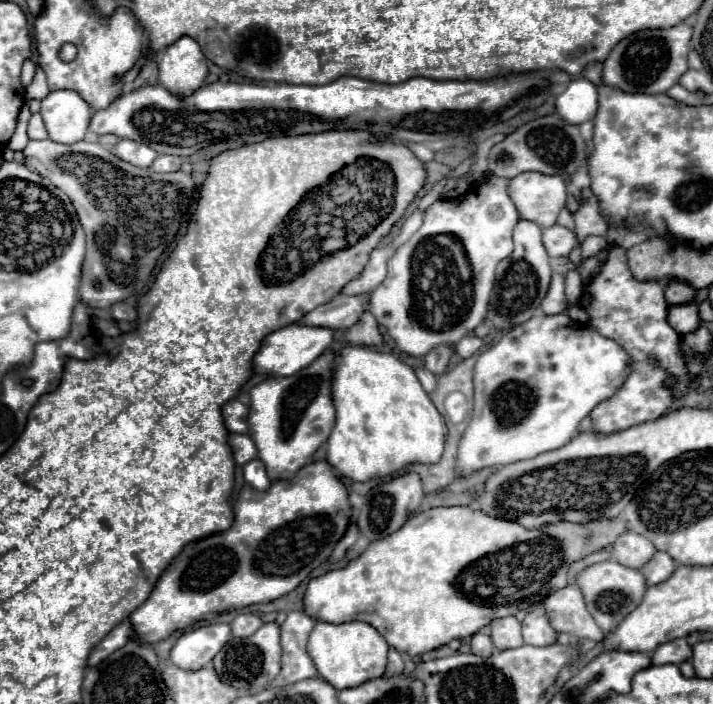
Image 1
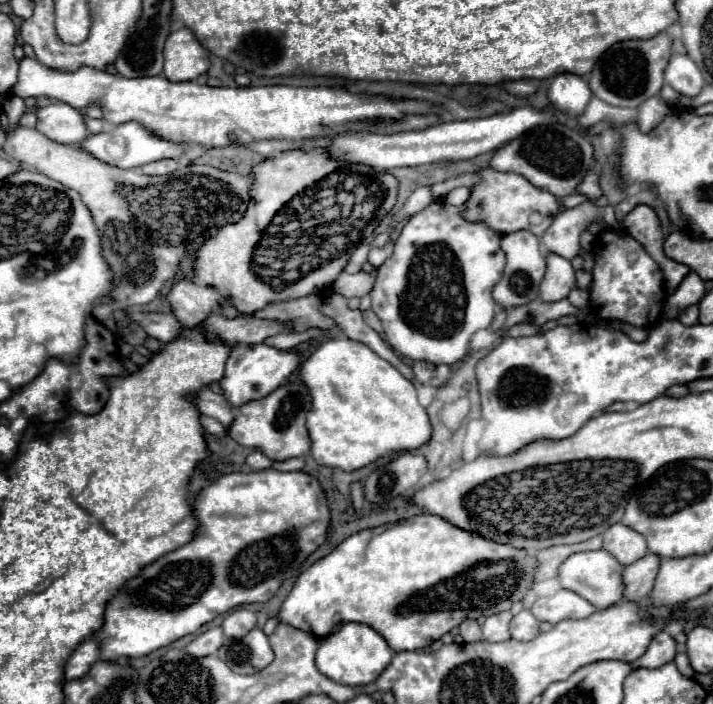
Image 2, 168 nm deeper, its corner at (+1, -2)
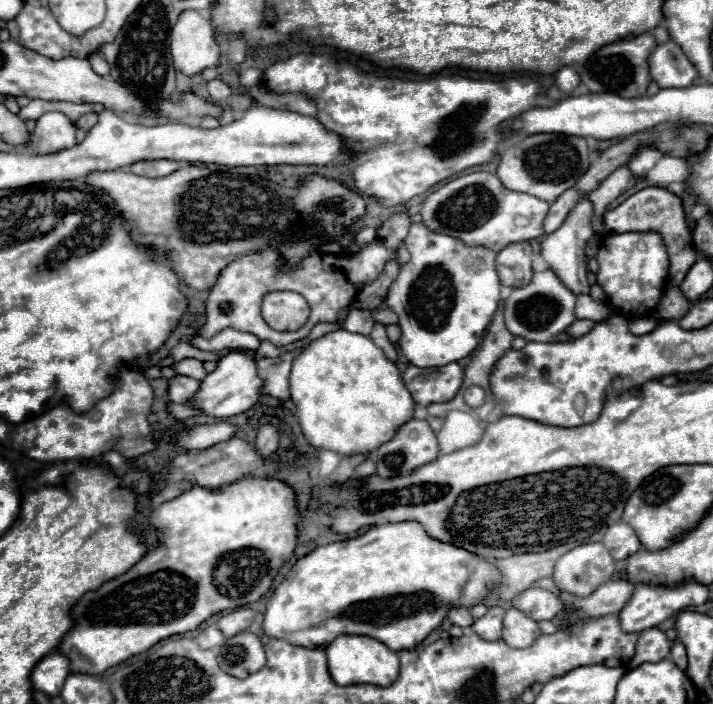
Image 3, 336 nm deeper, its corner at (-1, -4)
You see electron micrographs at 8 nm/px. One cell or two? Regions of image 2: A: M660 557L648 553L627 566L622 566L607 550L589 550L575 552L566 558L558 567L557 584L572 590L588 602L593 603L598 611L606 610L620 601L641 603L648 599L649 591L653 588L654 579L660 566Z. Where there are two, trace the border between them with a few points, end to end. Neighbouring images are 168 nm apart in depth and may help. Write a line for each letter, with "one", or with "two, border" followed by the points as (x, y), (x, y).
A: two, border (624, 567), (621, 571), (622, 600)

